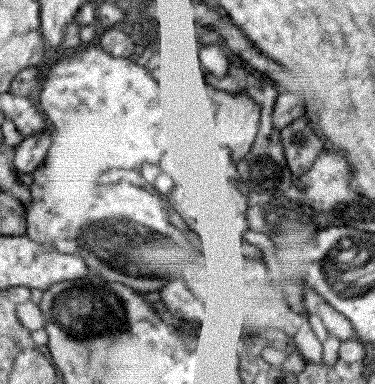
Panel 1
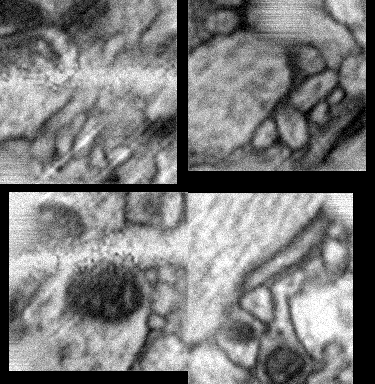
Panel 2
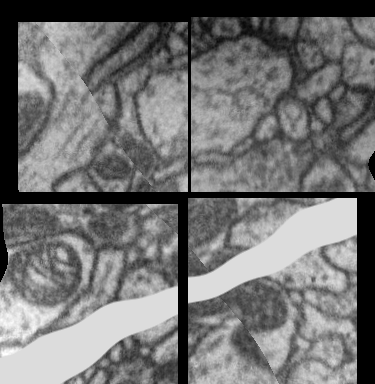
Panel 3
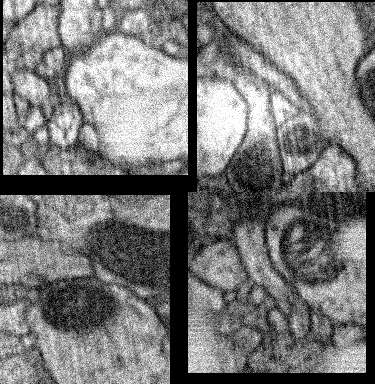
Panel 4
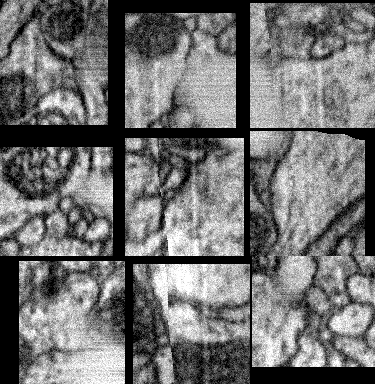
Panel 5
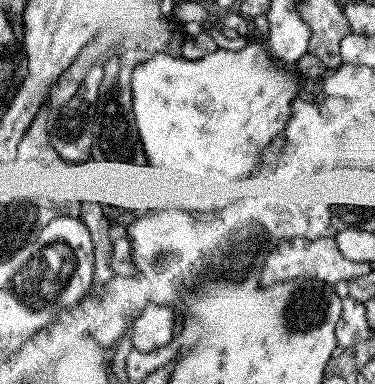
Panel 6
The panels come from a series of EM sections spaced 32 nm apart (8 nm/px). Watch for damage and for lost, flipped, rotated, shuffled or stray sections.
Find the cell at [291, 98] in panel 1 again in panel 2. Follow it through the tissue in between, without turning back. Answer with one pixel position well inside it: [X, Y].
[259, 302]

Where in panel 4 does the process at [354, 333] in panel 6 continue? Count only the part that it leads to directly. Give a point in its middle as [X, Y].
[10, 319]

